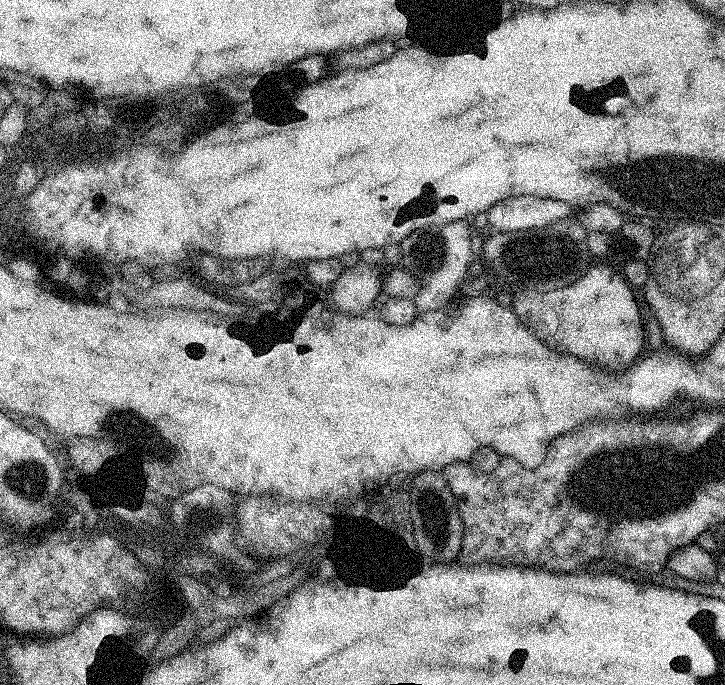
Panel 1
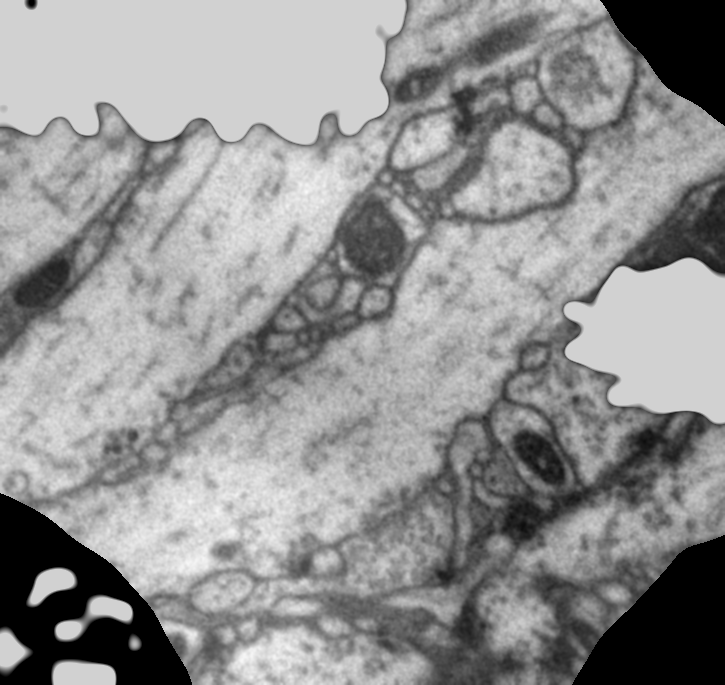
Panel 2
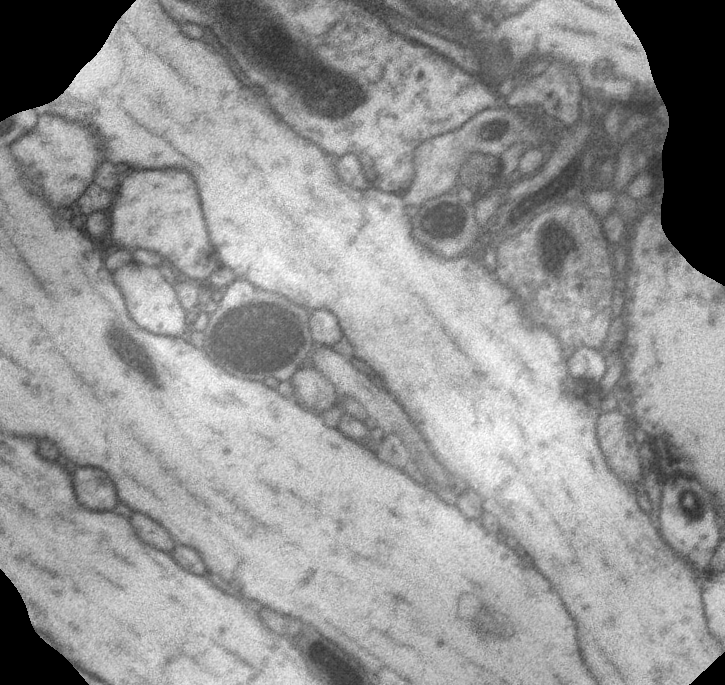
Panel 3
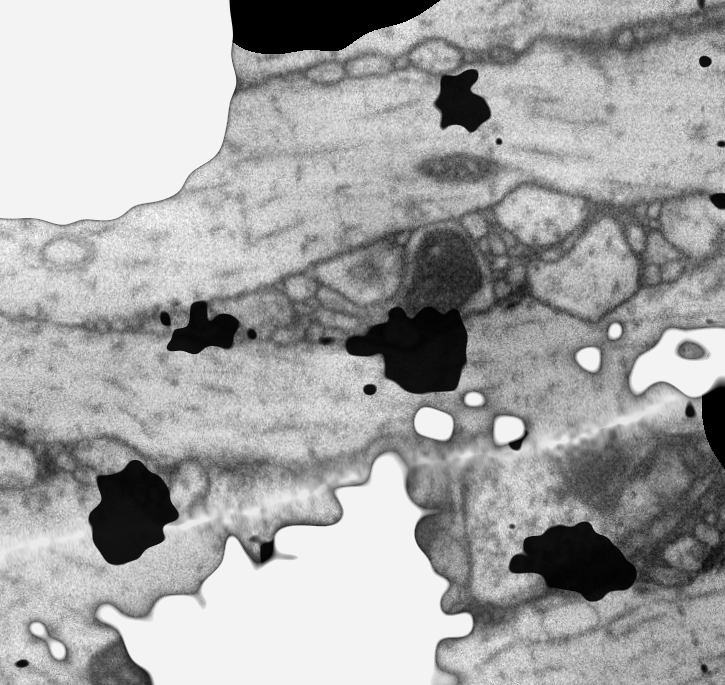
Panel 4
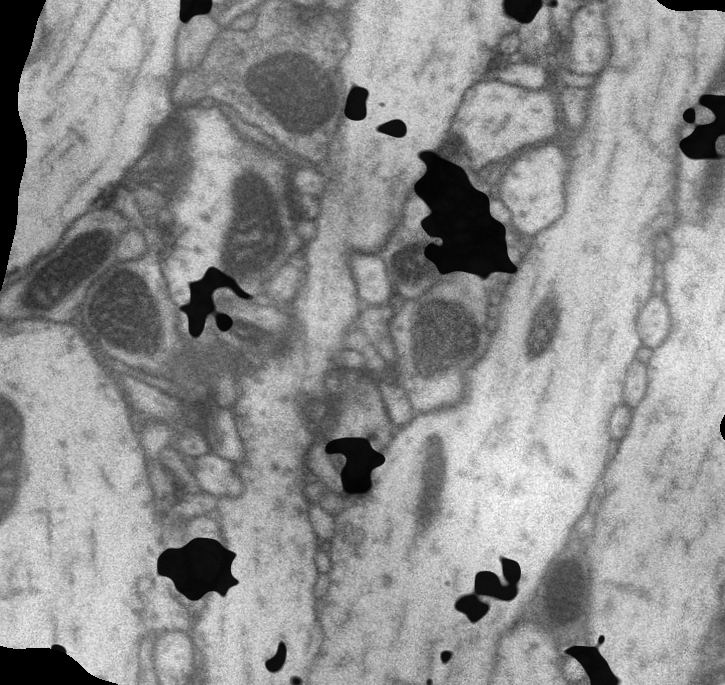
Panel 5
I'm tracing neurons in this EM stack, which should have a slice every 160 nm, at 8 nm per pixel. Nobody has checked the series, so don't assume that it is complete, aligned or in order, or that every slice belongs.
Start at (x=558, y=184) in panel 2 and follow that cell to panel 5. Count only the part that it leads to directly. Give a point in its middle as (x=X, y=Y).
(x=493, y=121)

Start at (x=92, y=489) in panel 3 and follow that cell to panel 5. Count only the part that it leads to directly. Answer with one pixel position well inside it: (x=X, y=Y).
(x=653, y=323)

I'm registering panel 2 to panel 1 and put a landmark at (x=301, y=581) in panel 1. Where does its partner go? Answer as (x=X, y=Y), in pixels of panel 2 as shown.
(x=455, y=571)

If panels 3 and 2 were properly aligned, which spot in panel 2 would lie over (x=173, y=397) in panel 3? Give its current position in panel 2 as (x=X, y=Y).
(x=330, y=148)

